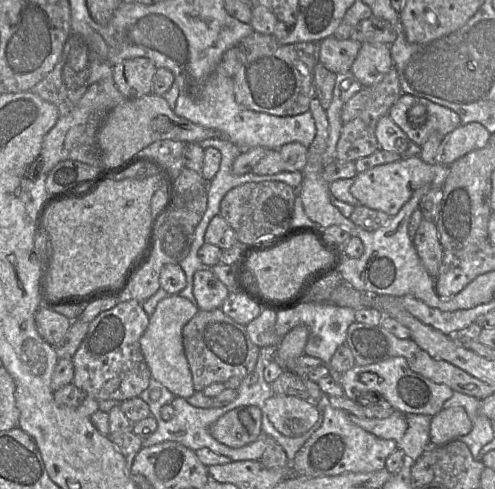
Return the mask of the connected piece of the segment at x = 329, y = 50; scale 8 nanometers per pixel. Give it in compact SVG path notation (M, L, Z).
M333 36L320 41L319 62L329 71L338 74L350 71L361 43L352 39L338 40Z

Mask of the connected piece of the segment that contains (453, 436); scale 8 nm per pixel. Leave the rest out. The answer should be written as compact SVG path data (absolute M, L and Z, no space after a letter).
M460 406L442 409L432 416L430 424L431 447L441 447L470 433L472 422Z

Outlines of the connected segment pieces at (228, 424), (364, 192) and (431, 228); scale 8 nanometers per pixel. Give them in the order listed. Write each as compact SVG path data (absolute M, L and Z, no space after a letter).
M242 406L228 411L210 428L220 443L241 448L258 440L262 431L262 410L257 406Z
M420 157L402 158L397 162L375 166L357 173L350 187L350 193L359 204L379 210L390 217L395 216L411 199L413 193L425 186L442 188L448 175L448 167L440 164L427 164Z
M423 219L412 242L422 265L436 278L444 250L435 223Z

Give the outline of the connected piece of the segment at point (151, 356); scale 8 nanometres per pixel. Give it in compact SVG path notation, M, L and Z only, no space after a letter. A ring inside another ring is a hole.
M168 295L156 306L149 324L140 338L140 347L151 377L163 384L175 396L189 398L196 391L183 347L183 327L196 315L198 307L180 295Z

